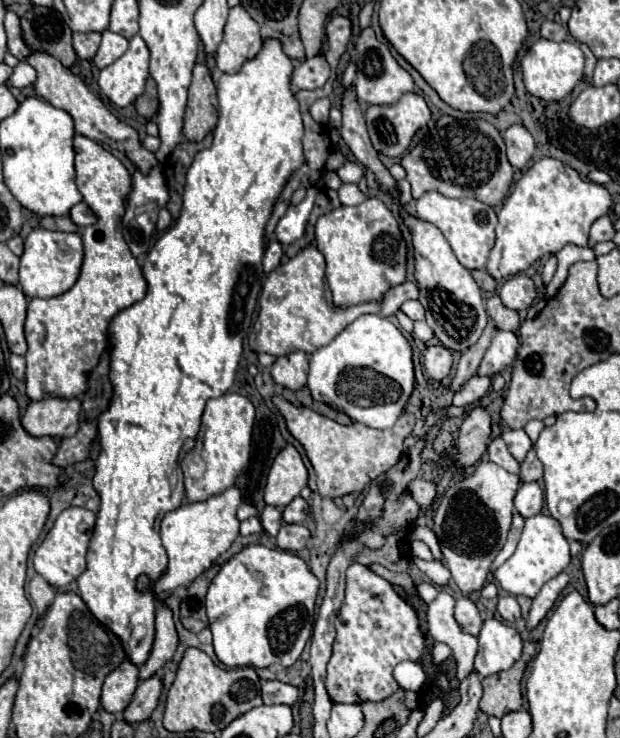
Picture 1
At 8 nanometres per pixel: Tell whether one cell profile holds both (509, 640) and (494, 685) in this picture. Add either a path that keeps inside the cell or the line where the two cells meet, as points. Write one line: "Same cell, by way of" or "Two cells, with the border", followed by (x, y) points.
Two cells, with the border (481, 678), (510, 669), (521, 657), (524, 639)

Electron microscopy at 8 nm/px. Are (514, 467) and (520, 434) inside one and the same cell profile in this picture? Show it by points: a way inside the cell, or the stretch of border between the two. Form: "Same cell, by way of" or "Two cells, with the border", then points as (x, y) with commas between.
Two cells, with the border (501, 437), (506, 442), (506, 445), (508, 446), (508, 451), (510, 451), (512, 457), (514, 457), (516, 461), (521, 462)

